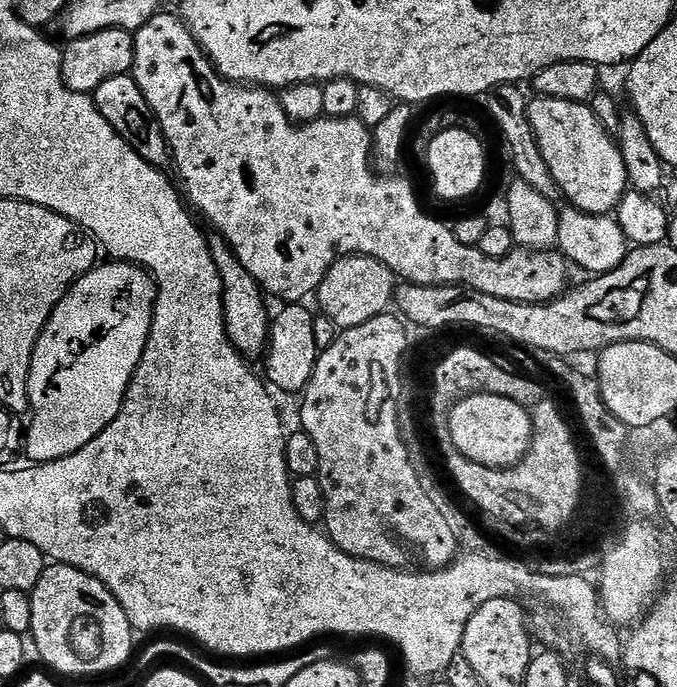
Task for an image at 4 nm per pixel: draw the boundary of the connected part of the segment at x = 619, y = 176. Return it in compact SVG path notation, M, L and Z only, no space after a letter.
M541 96L529 103L528 117L530 126L534 130L534 138L542 150L542 158L546 158L546 166L550 166L550 174L554 174L554 182L558 182L561 197L571 207L582 210L586 214L606 216L615 213L620 205L620 199L630 188L626 162L622 162L619 143L600 125L591 107L588 104Z

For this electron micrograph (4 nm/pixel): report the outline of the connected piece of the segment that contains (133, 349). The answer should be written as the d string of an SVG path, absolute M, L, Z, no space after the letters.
M127 262L107 263L97 263L95 268L91 268L87 274L79 276L72 283L72 287L69 288L68 293L62 298L62 302L58 302L58 306L50 314L50 318L46 322L46 326L42 330L38 342L34 346L34 354L30 362L28 398L26 401L27 407L32 407L32 420L27 421L26 427L32 431L28 451L34 458L65 456L69 452L72 452L72 450L77 451L79 448L84 448L85 444L93 441L98 434L102 434L102 430L106 430L106 426L110 426L110 422L114 422L114 418L118 418L118 414L122 410L124 396L128 392L130 382L142 362L142 354L146 350L148 335L152 329L152 312L156 308L156 282L139 264L130 264Z

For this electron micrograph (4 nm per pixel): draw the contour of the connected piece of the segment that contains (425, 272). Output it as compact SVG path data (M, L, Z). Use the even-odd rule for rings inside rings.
M157 14L154 18L150 18L150 22L146 22L146 26L142 26L134 33L136 45L134 46L134 62L130 75L138 82L138 90L142 90L150 110L156 115L156 121L160 124L160 129L170 149L171 163L173 165L176 163L176 172L180 175L181 180L179 183L182 185L182 192L187 203L197 213L200 211L216 227L213 229L224 237L225 242L230 245L233 254L238 258L238 262L242 262L242 266L246 266L246 270L250 270L252 277L260 283L261 289L269 297L277 296L280 302L307 301L307 296L309 299L320 287L322 278L326 278L333 262L342 256L355 255L369 256L382 262L390 269L393 276L409 284L421 284L435 288L439 284L455 284L462 288L472 288L475 292L481 292L487 296L509 300L515 304L546 304L549 300L555 300L557 296L564 295L569 287L570 265L559 251L533 251L530 248L517 247L510 254L506 254L506 258L486 258L486 254L482 254L482 250L478 246L458 242L458 238L452 233L452 229L447 223L444 225L442 221L427 216L420 209L420 200L416 197L416 192L412 189L410 181L403 180L400 174L381 174L374 170L373 133L361 120L321 118L309 124L293 124L291 118L286 114L286 110L282 110L279 99L271 91L259 86L241 86L233 84L230 80L225 80L216 71L214 65L208 61L199 42L192 37L190 30L184 25L184 21L180 19L179 15L164 15Z

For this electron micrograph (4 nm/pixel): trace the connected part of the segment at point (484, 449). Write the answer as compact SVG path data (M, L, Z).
M494 394L467 396L452 407L448 416L450 438L461 456L487 468L512 468L523 460L533 444L532 413L510 398Z

